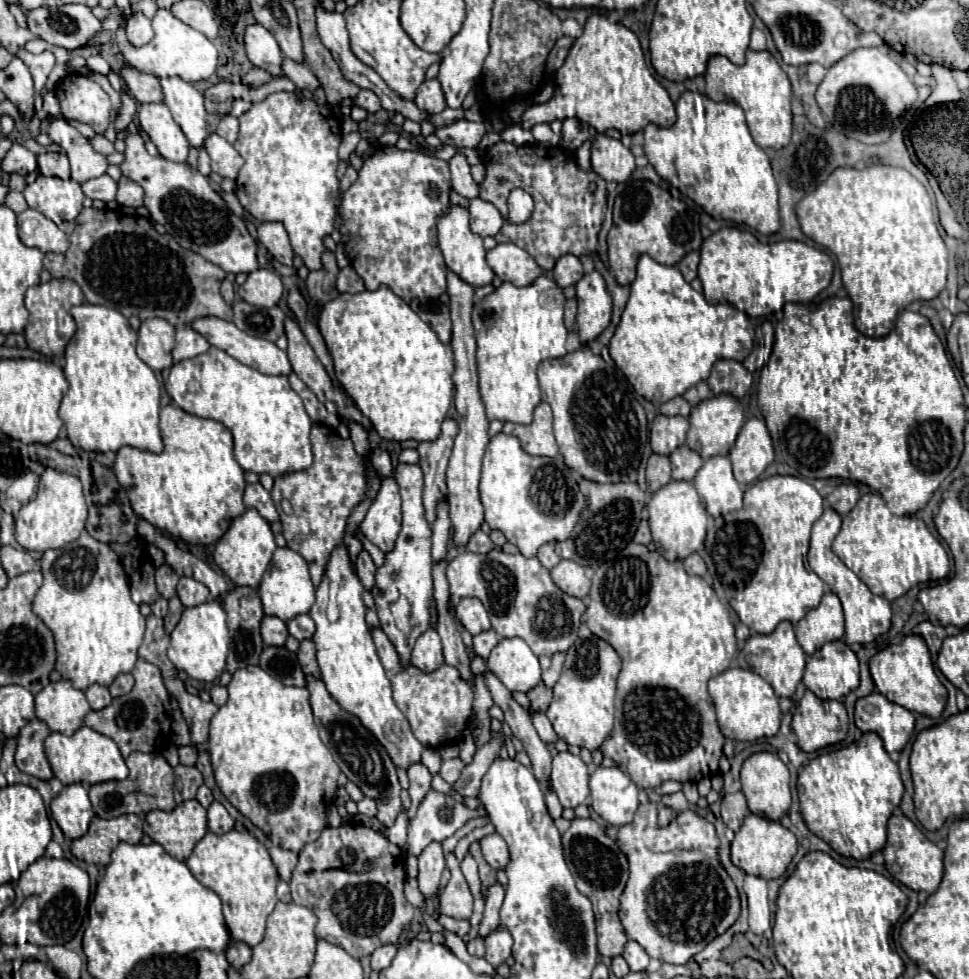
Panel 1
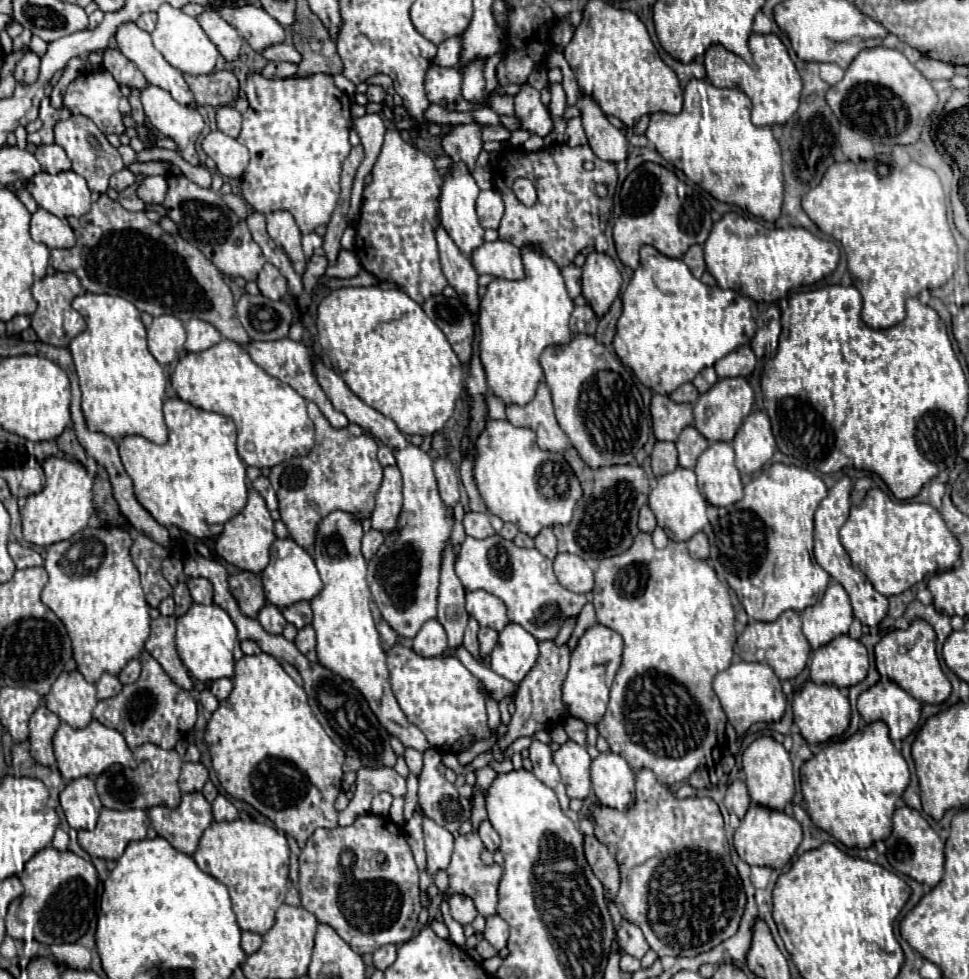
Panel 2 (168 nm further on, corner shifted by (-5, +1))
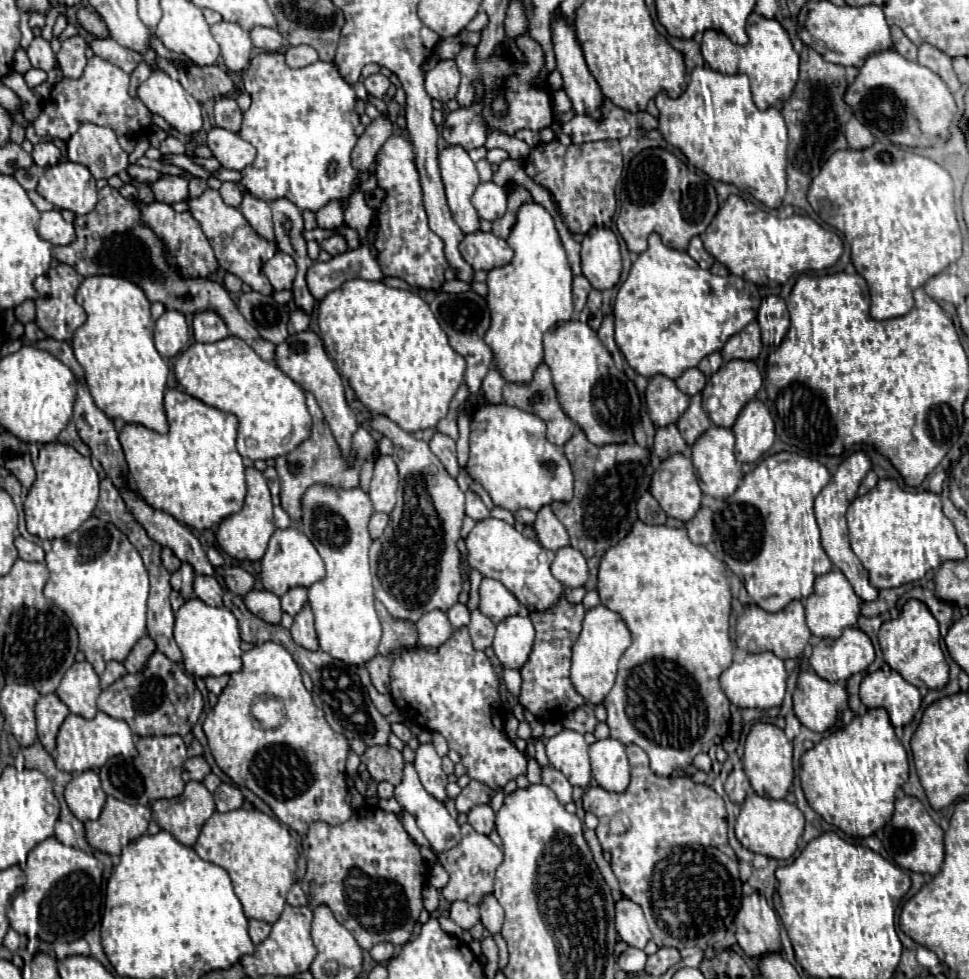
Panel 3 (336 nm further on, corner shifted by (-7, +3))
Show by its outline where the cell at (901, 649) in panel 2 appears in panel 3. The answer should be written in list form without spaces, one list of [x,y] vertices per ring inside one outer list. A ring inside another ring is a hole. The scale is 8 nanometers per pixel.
[[[909,599],[897,619],[885,621],[881,625],[877,639],[879,639],[881,651],[883,651],[885,663],[891,669],[895,669],[897,673],[903,673],[903,677],[907,677],[907,681],[911,681],[911,685],[925,687],[925,689],[943,689],[947,685],[949,665],[939,647],[941,639],[939,625],[925,603],[921,603],[917,599]]]

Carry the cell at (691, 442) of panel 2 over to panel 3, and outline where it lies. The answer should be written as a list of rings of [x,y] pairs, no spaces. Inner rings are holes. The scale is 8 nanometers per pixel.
[[[693,395],[689,409],[677,421],[677,429],[681,431],[685,443],[693,445],[709,427],[711,427],[711,421],[701,407],[701,395]]]

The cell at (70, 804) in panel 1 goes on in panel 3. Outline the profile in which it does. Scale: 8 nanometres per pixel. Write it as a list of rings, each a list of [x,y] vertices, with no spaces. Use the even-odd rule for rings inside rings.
[[[97,771],[75,775],[65,787],[65,801],[79,821],[95,821],[105,805],[105,793]]]

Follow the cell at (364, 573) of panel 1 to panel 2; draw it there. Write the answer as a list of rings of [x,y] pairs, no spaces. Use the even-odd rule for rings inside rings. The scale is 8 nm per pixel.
[[[371,529],[371,531],[365,533],[365,537],[363,537],[363,555],[365,555],[367,561],[375,555],[375,551],[379,549],[381,543],[383,543],[383,533],[381,531]]]

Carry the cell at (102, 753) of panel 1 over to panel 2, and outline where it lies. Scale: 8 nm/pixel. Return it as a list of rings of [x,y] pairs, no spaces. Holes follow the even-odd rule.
[[[93,719],[83,729],[73,729],[67,723],[61,723],[61,727],[57,729],[57,733],[53,737],[53,747],[55,747],[57,767],[59,767],[65,781],[73,781],[73,779],[79,779],[79,777],[89,777],[89,775],[97,777],[101,771],[105,771],[105,767],[109,767],[113,763],[121,763],[125,767],[137,767],[123,735],[113,727],[107,727],[107,725],[99,723],[97,719]]]

